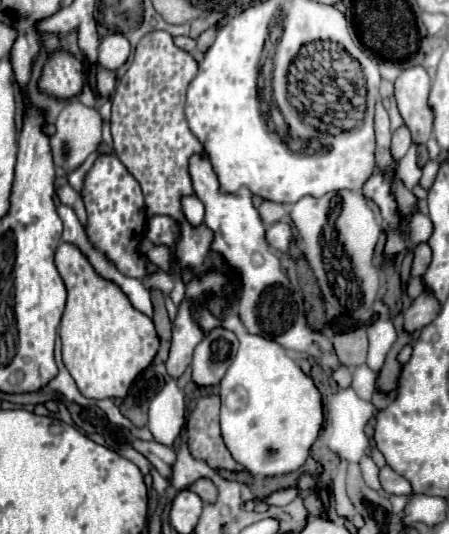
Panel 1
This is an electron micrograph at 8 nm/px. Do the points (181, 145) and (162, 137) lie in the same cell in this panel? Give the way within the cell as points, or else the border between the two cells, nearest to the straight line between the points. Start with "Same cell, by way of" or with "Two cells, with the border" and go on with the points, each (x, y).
Same cell, by way of (179, 144)

